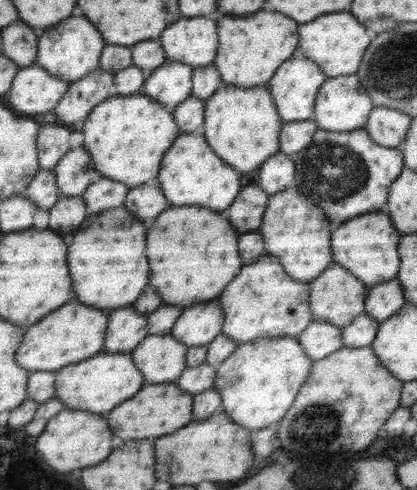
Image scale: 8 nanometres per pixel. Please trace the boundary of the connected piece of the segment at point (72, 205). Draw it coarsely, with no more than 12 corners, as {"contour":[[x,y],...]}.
{"contour":[[60,197],[49,209],[47,228],[78,230],[88,216],[83,197]]}

